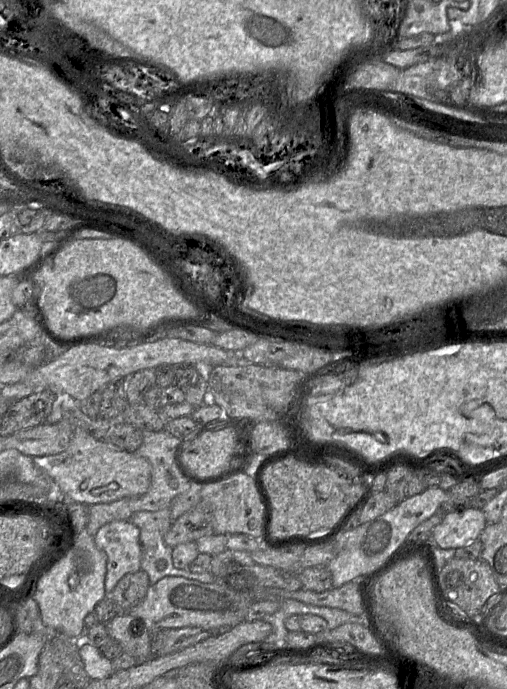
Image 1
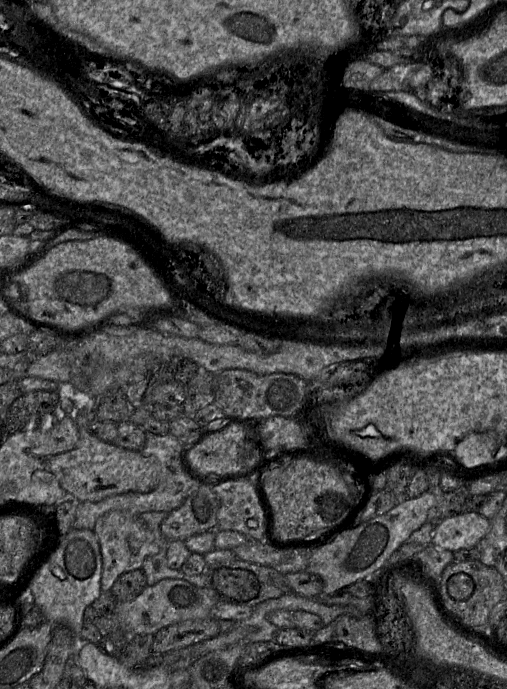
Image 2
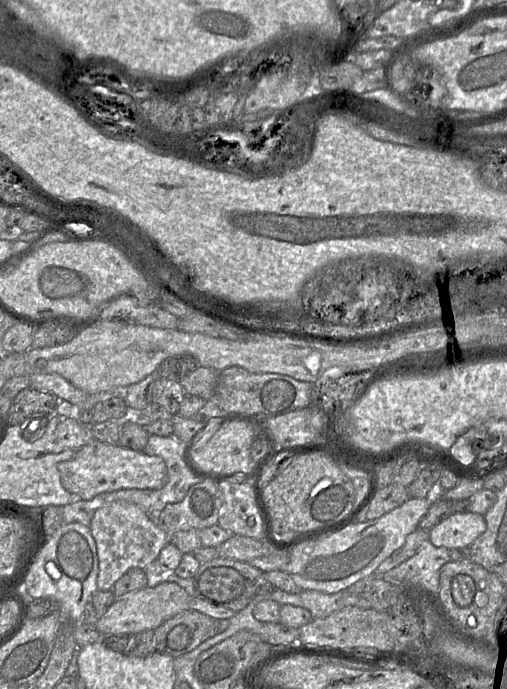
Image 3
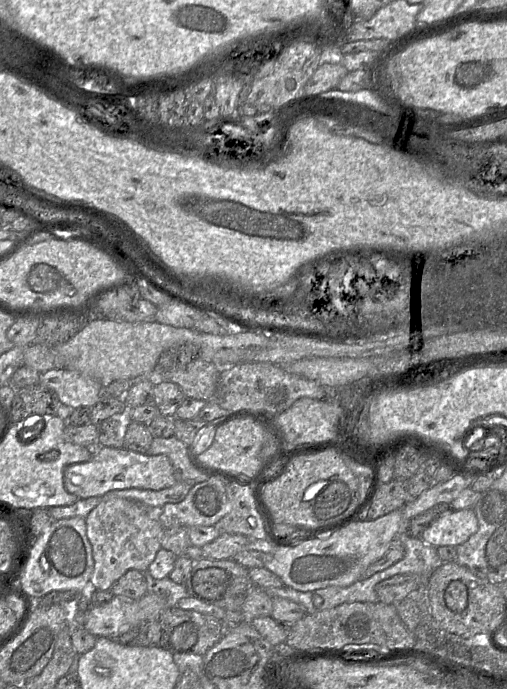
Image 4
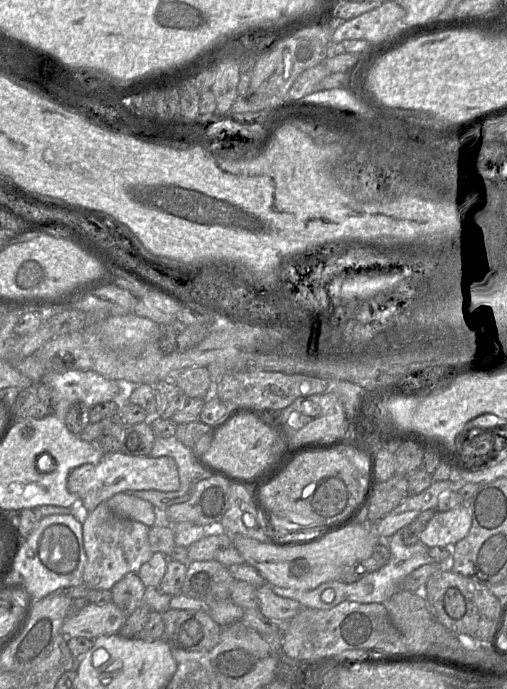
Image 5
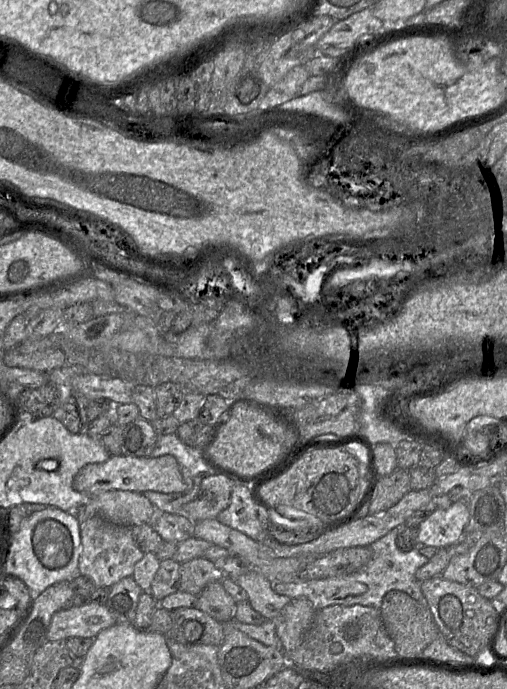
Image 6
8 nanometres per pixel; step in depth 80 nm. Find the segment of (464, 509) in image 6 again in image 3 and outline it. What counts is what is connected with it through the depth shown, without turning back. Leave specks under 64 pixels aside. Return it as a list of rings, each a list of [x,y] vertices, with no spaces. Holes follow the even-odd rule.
[[[457,511],[429,532],[429,541],[448,549],[469,547],[486,530],[484,516],[470,511]]]

